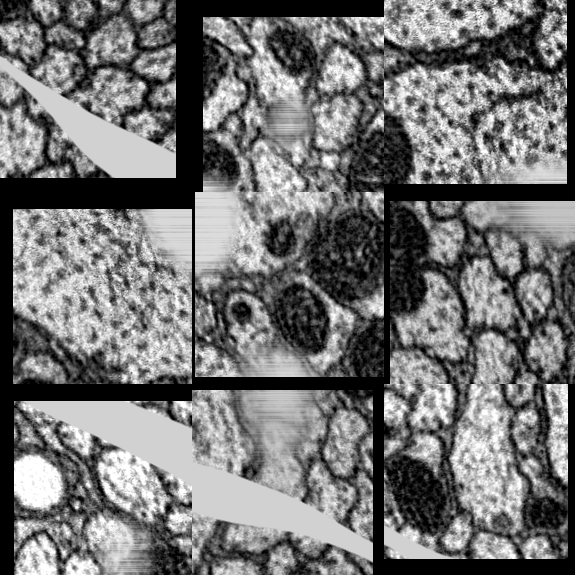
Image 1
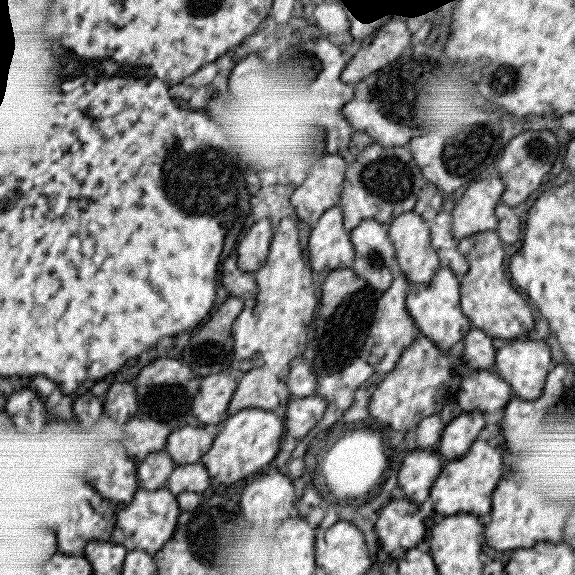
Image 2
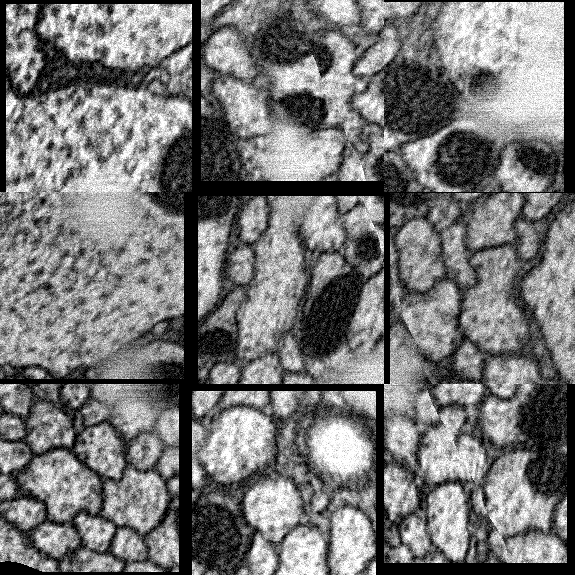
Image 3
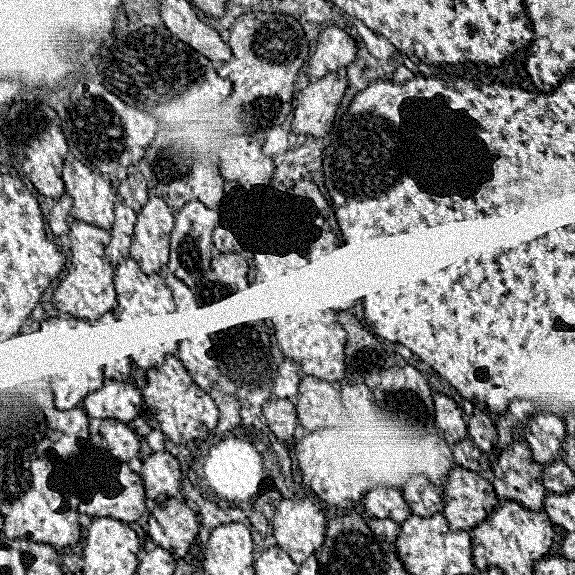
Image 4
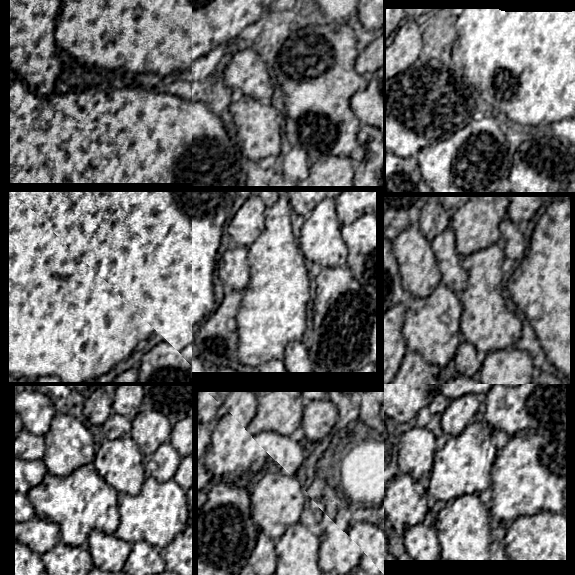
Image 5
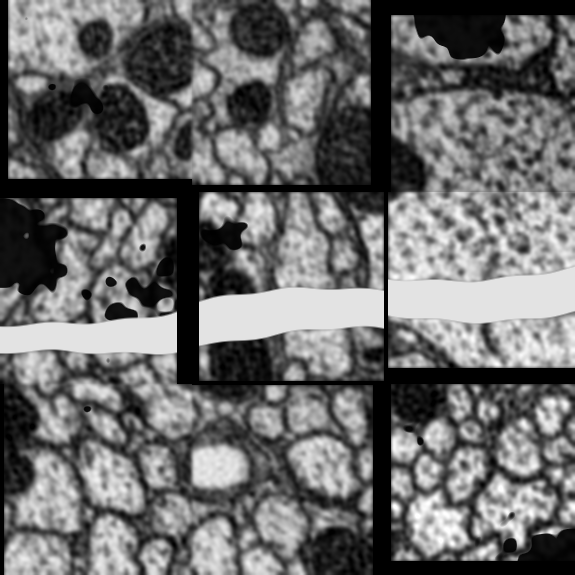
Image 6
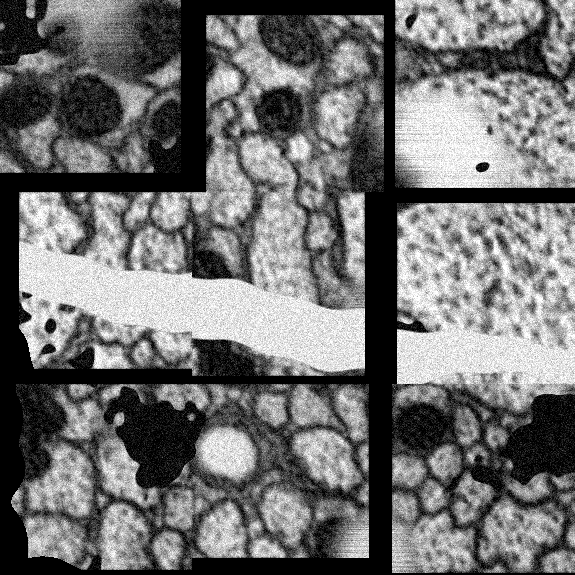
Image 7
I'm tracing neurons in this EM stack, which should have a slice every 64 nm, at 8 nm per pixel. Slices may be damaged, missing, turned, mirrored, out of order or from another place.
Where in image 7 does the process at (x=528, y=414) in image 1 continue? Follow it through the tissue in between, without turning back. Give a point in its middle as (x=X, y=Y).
(x=322, y=236)

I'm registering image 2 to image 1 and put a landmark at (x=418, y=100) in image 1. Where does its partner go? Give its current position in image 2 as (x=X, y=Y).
(x=159, y=113)

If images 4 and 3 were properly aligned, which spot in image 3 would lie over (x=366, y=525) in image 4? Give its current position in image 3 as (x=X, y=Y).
(x=201, y=496)

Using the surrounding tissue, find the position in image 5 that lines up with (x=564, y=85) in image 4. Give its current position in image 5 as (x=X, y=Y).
(x=23, y=87)

